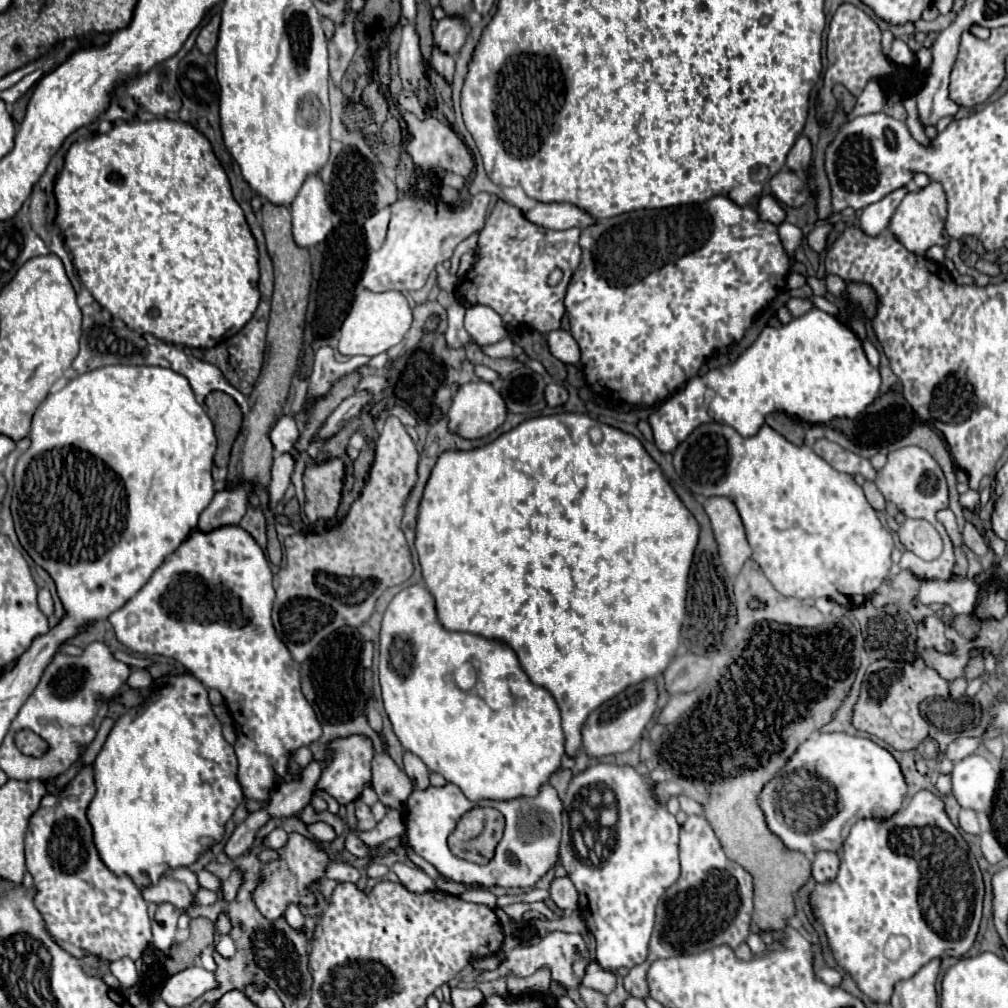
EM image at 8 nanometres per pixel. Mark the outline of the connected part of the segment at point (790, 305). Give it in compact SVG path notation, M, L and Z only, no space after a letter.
M790 298L790 300L786 302L786 308L790 310L790 314L792 314L794 318L798 318L798 316L806 314L808 310L812 310L814 306L812 306L812 302L806 300L806 298Z

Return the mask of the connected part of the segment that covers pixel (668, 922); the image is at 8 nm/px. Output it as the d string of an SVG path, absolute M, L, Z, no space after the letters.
M688 816L680 826L680 866L680 878L658 900L648 958L646 962L634 966L624 978L626 992L636 998L648 996L646 972L654 960L704 952L722 944L736 948L738 944L746 942L750 934L752 876L742 866L726 858L704 816Z

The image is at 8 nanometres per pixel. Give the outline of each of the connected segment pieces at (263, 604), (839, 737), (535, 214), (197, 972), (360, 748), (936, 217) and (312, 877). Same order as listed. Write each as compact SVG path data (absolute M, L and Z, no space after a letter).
M220 526L210 532L192 528L182 546L166 556L142 590L108 618L118 642L128 650L174 658L202 680L204 686L216 688L224 696L236 724L234 750L238 756L238 782L244 790L244 798L258 802L270 798L274 784L288 772L290 756L300 746L310 746L322 736L322 726L300 690L300 664L290 658L290 650L286 650L286 644L272 626L272 602L272 570L262 548L244 528Z
M818 732L802 742L802 746L798 746L798 750L792 754L790 762L786 762L786 766L782 766L782 770L778 770L778 774L762 788L762 794L758 794L758 804L764 812L768 830L778 836L788 850L798 850L806 856L812 856L818 850L840 852L850 828L860 818L890 818L902 808L904 794L904 776L888 750L868 738L838 732Z
M538 202L532 210L522 210L522 214L532 224L548 228L548 230L568 230L568 228L574 228L574 226L586 228L586 226L596 222L592 216L588 216L578 206L566 204L566 202L562 202L562 204L558 204L558 202L550 202L550 204Z
M190 966L166 980L160 990L160 998L168 1006L186 1006L214 986L216 980L212 972L204 970L202 966Z
M362 736L334 740L330 746L336 756L328 768L324 768L316 786L332 794L340 804L348 804L360 796L364 782L370 782L370 762L374 758L374 748L372 742Z
M930 182L930 186L926 188L912 188L904 200L900 202L898 210L892 216L890 222L890 232L896 236L898 242L902 242L910 252L922 256L930 246L940 244L946 246L946 238L942 236L942 228L944 228L944 220L946 220L946 194L940 182Z
M288 834L288 842L278 850L278 858L270 860L262 866L260 870L260 880L256 890L252 892L252 900L258 906L260 914L270 920L278 920L286 914L286 908L290 904L296 906L314 906L316 904L316 894L314 890L318 888L318 880L324 878L326 868L330 864L330 856L326 854L324 846L302 836L302 834Z

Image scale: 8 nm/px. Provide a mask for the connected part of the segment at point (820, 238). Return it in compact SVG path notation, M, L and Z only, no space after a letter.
M814 228L810 234L808 234L808 244L810 248L814 248L816 252L822 252L824 246L826 246L826 238L830 234L832 228Z

